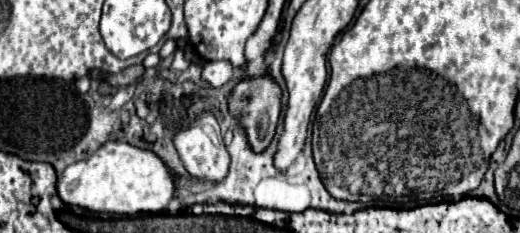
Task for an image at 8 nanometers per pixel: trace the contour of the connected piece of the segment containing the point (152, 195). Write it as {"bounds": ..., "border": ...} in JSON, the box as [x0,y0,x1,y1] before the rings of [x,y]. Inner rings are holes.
{"bounds":[58,140,176,214],"border":[[[110,140],[88,160],[80,160],[64,170],[58,194],[66,204],[76,204],[92,212],[112,214],[156,214],[168,208],[176,196],[176,176],[170,166],[152,150],[136,150],[128,142]]]}

